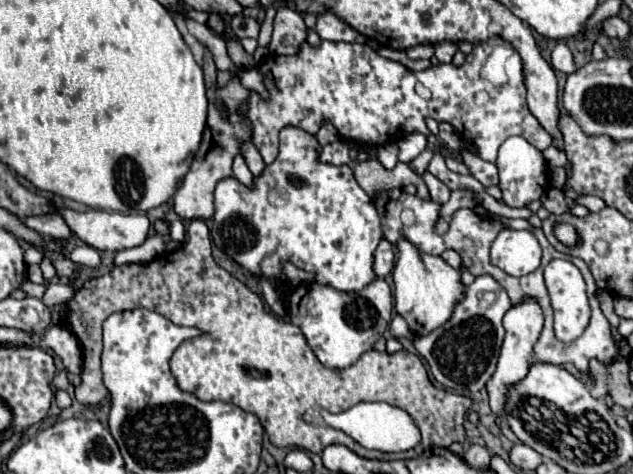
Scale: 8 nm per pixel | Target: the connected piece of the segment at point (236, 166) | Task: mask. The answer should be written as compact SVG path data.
M238 154L238 156L234 156L232 172L234 172L234 176L236 176L240 182L244 182L246 186L250 186L250 184L252 184L252 172L248 170L248 166L246 166L246 162L244 162L244 158L242 158L240 154Z

